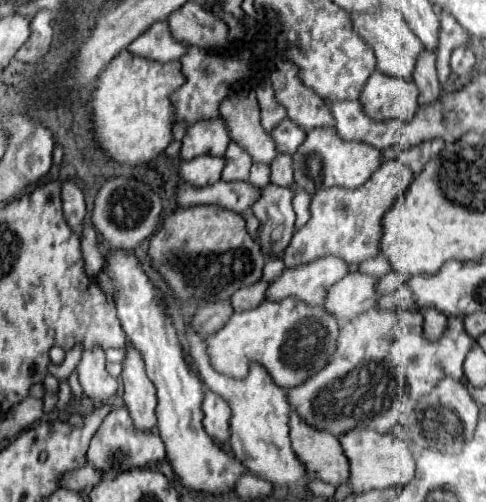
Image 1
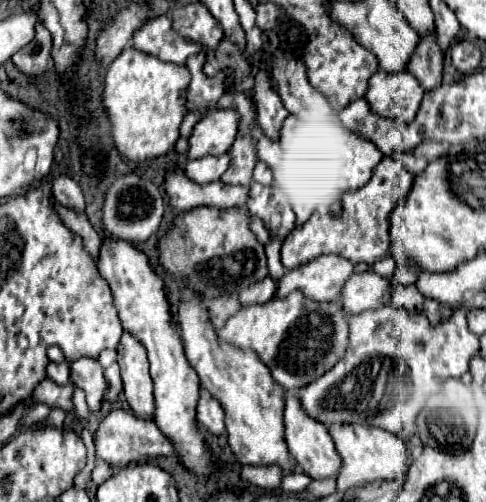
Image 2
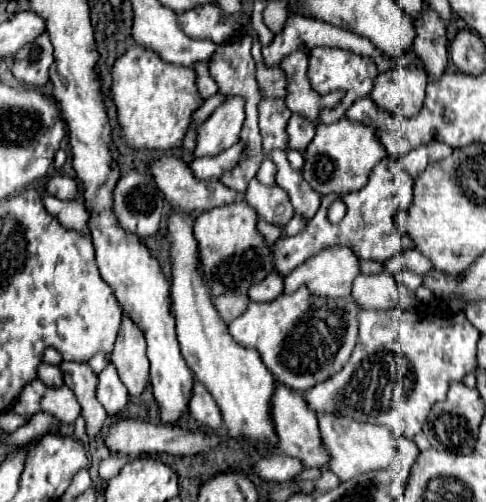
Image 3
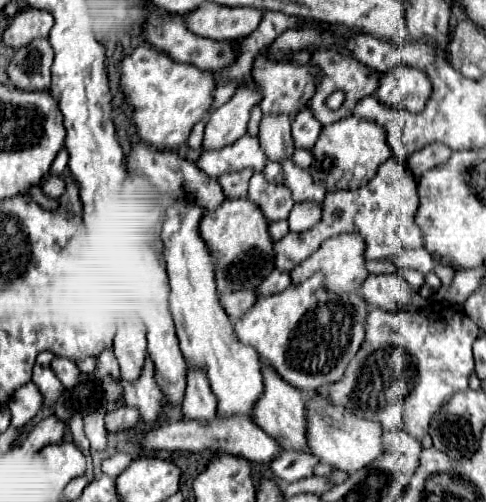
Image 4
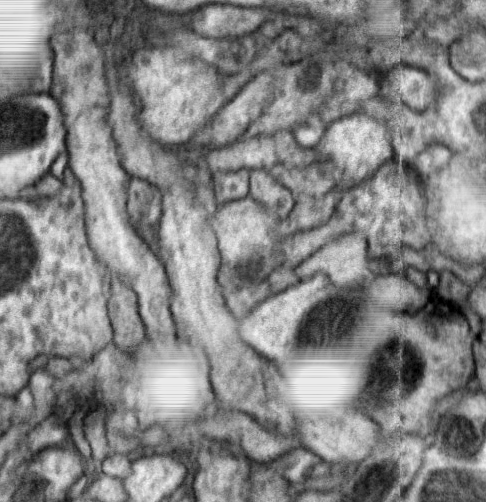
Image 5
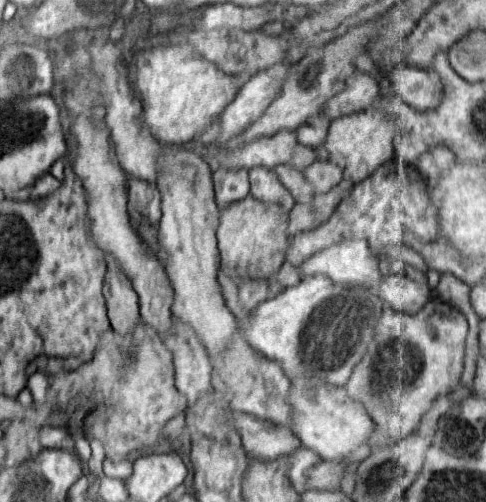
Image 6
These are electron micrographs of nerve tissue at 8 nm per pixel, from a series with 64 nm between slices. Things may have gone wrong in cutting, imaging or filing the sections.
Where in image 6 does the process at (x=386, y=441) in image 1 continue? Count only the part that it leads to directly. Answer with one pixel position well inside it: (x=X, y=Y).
(x=320, y=413)

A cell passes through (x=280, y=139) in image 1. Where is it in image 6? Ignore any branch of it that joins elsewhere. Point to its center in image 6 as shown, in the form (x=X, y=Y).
(x=315, y=135)

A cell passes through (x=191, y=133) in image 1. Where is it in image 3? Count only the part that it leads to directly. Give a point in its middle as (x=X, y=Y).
(x=220, y=132)

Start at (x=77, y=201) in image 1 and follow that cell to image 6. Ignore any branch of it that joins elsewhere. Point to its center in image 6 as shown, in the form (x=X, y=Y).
(x=46, y=184)

